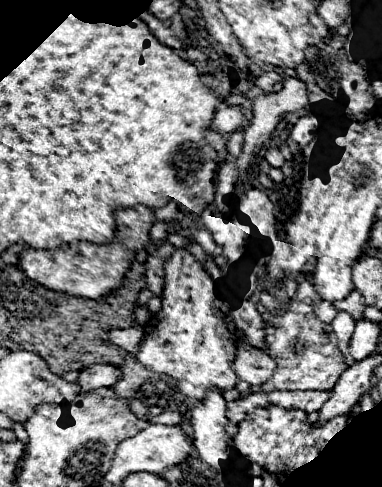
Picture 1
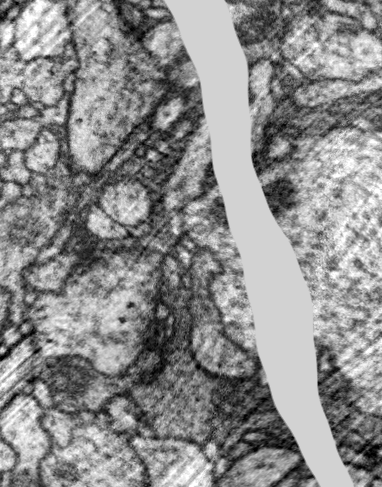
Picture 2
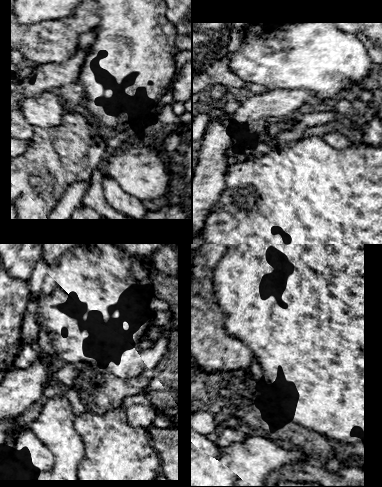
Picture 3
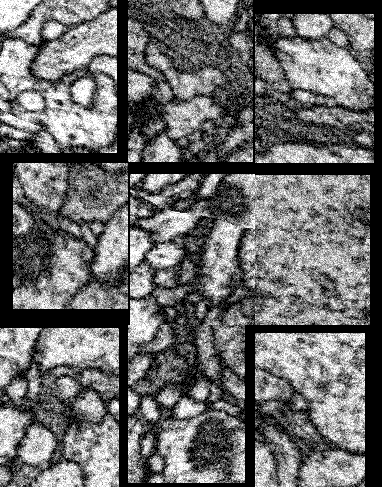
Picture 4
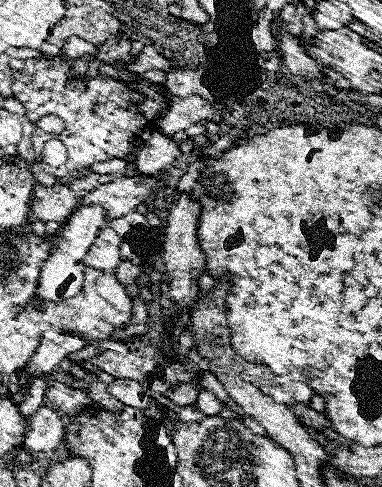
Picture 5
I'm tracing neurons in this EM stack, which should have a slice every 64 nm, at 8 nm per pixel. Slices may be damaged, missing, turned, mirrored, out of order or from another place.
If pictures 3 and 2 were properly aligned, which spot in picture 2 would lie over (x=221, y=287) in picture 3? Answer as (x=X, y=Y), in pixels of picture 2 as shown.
(x=216, y=296)

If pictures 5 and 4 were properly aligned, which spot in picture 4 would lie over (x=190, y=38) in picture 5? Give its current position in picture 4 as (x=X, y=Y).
(x=189, y=36)

